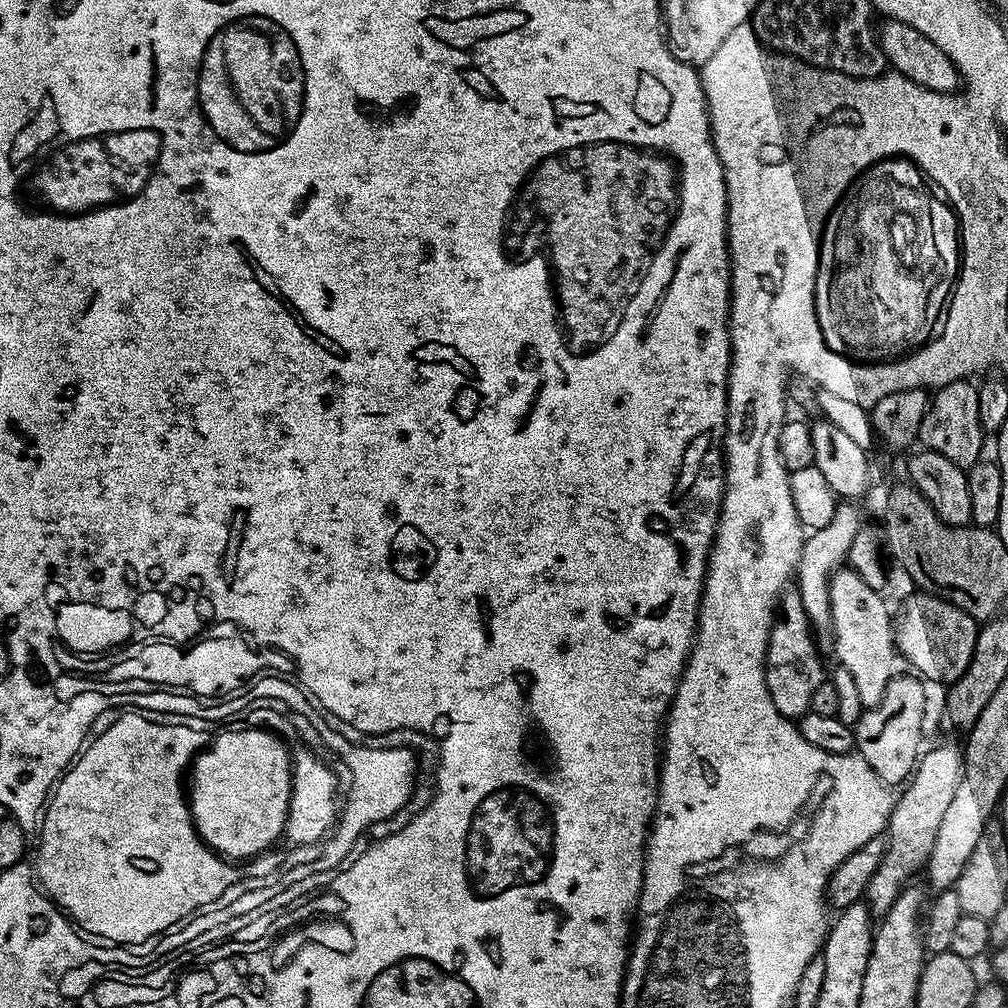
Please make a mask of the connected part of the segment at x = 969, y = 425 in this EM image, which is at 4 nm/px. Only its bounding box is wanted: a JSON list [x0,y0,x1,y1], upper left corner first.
[917,380,984,468]

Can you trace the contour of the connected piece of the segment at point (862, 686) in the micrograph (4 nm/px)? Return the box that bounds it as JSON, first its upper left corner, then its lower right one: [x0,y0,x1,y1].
[828,566,897,705]

